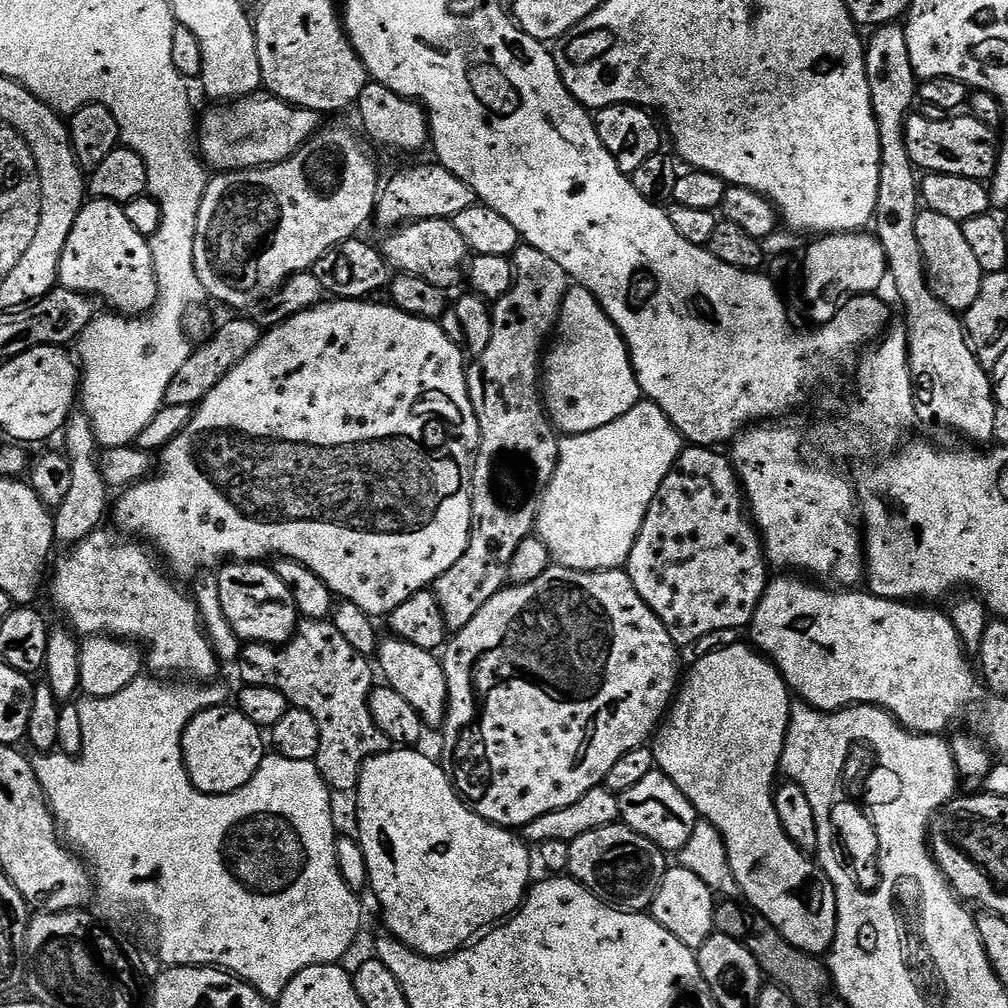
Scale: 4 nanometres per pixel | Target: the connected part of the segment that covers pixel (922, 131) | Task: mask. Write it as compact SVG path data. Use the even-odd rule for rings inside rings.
M912 114L904 124L906 146L917 169L925 173L958 174L981 182L987 181L996 170L996 159L1000 156L996 135L990 126L982 126L971 114L948 114L943 120Z

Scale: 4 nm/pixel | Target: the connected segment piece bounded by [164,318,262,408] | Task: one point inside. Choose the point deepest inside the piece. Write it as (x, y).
(209, 362)

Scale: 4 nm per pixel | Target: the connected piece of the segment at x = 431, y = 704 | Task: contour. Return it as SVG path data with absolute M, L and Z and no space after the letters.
M388 638L381 643L378 649L378 672L384 675L383 683L387 687L398 690L414 710L422 718L425 729L443 729L444 719L448 713L448 687L443 663L433 653L422 650L405 640Z

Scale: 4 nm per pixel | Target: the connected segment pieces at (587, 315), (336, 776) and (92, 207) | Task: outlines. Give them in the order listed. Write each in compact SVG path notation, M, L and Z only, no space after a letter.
M579 286L569 287L560 307L559 332L560 337L557 338L552 353L550 348L542 360L542 399L549 420L564 436L577 436L598 430L598 426L610 426L610 422L622 418L626 410L641 403L642 393L636 372L632 369L632 357L628 354L624 335L617 330L598 298L590 294L590 290Z
M301 619L296 626L296 632L292 635L292 639L288 641L283 647L274 644L250 644L245 643L240 650L240 656L237 657L234 663L234 669L238 675L240 675L239 683L241 685L249 684L250 686L270 686L274 690L279 692L288 699L289 705L294 708L301 708L306 710L310 714L314 714L314 722L318 722L318 731L322 733L322 743L318 746L318 754L314 761L318 774L328 783L329 789L333 793L339 794L339 792L348 792L348 794L355 793L358 782L360 781L360 771L364 763L372 756L377 756L383 752L389 751L393 747L392 740L386 738L386 734L382 734L382 730L378 730L378 726L374 722L374 718L370 714L370 706L368 705L368 699L372 693L374 687L374 681L372 681L372 672L374 676L374 668L370 665L369 657L358 654L358 650L354 650L354 646L350 646L350 642L346 642L346 638L342 638L342 634L338 634L338 630L332 625L331 619L327 620L306 620Z
M89 199L81 208L70 238L60 251L58 284L75 292L87 292L105 300L109 309L125 316L143 316L156 306L156 275L152 245L147 235L136 229L125 209L109 200Z

